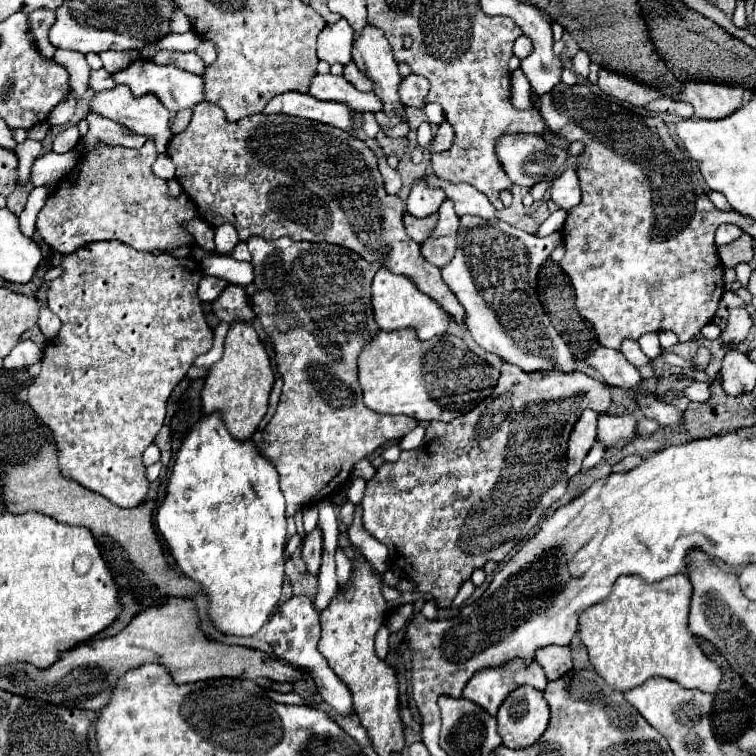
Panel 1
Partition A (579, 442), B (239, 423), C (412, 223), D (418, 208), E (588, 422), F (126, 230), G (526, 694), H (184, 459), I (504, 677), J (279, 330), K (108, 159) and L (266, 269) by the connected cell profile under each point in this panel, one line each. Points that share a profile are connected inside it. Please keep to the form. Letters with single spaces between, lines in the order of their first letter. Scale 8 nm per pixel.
A E
B
C
D
F K
G
H
I
J L

